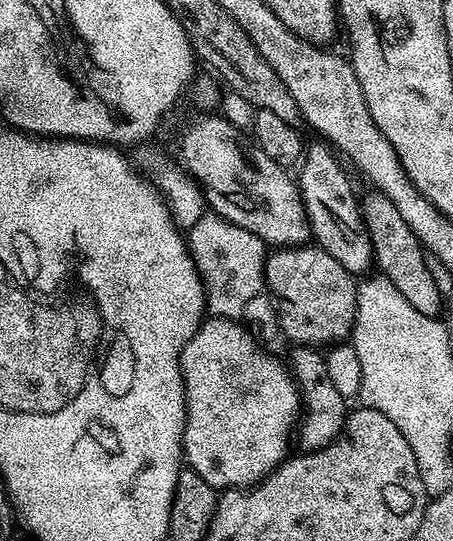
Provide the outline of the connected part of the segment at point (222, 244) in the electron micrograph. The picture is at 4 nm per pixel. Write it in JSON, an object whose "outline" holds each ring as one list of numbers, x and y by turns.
{"outline":[[211,211,201,215,186,241,196,259,196,268,202,274,207,312,214,317,239,318,246,303,265,288,266,242,249,229,238,227]]}

